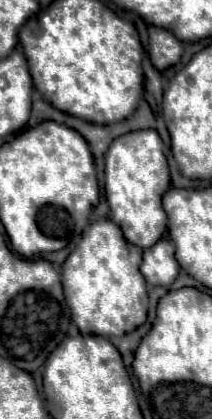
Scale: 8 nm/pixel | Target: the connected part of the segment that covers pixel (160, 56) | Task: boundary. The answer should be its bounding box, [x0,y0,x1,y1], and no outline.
[149,27,183,71]

